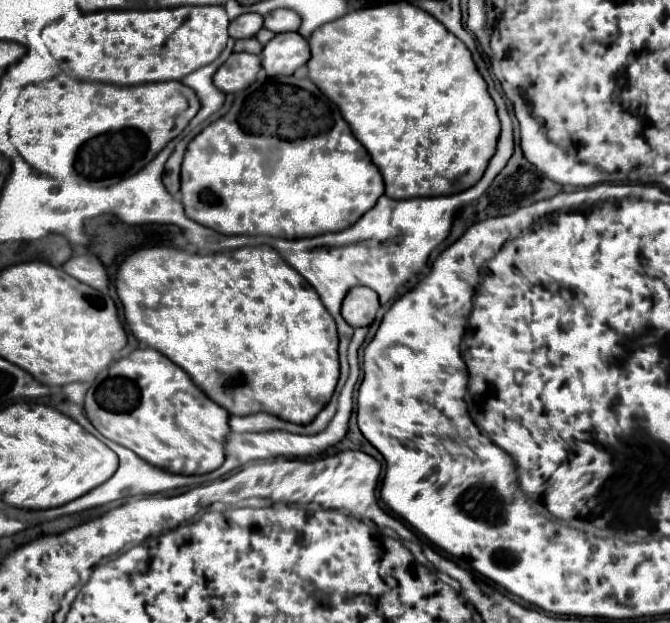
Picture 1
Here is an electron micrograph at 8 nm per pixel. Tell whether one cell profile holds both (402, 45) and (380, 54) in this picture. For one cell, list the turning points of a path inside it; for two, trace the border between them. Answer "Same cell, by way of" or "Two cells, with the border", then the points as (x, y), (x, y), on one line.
Same cell, by way of (391, 47)

